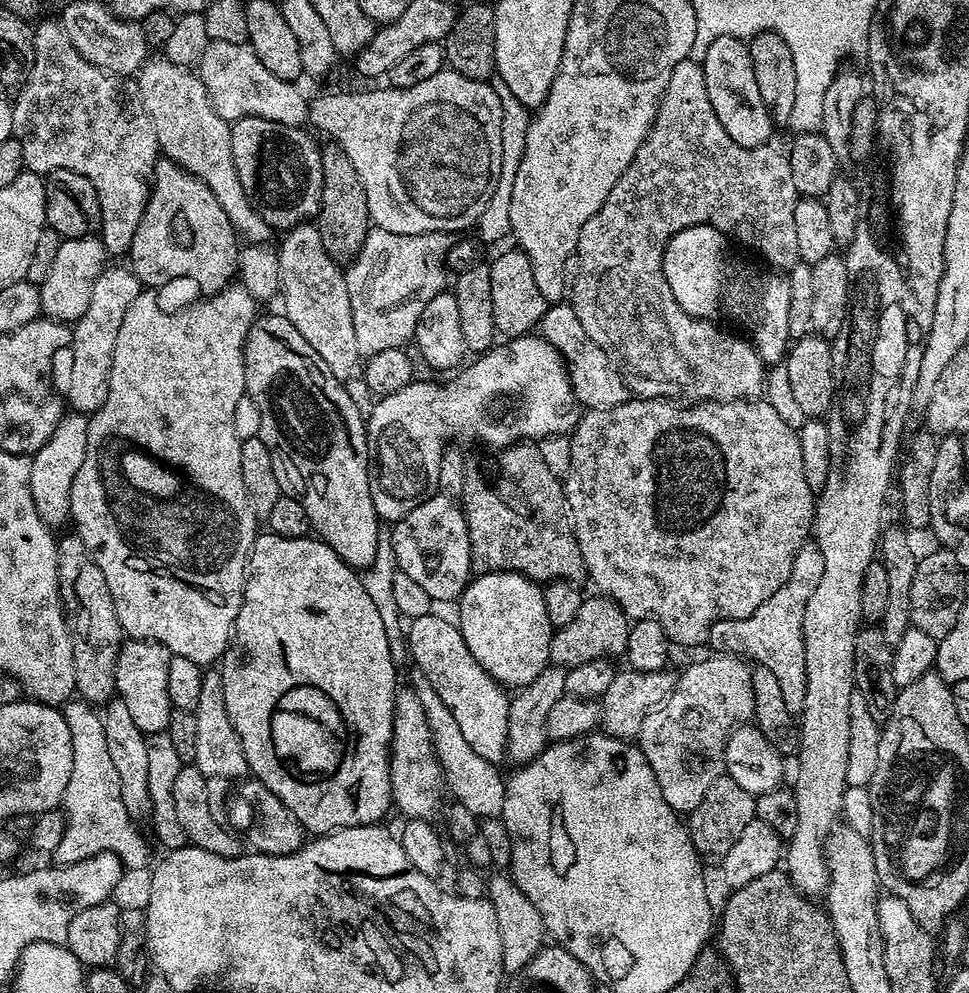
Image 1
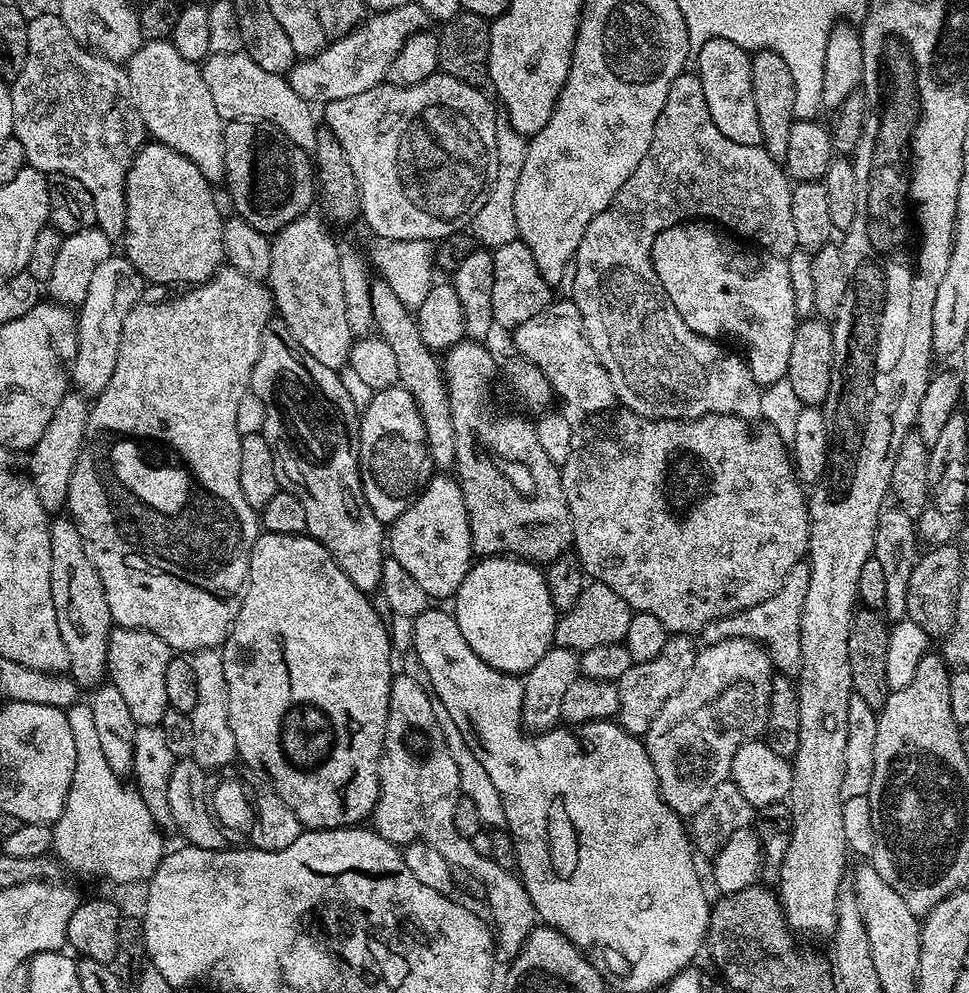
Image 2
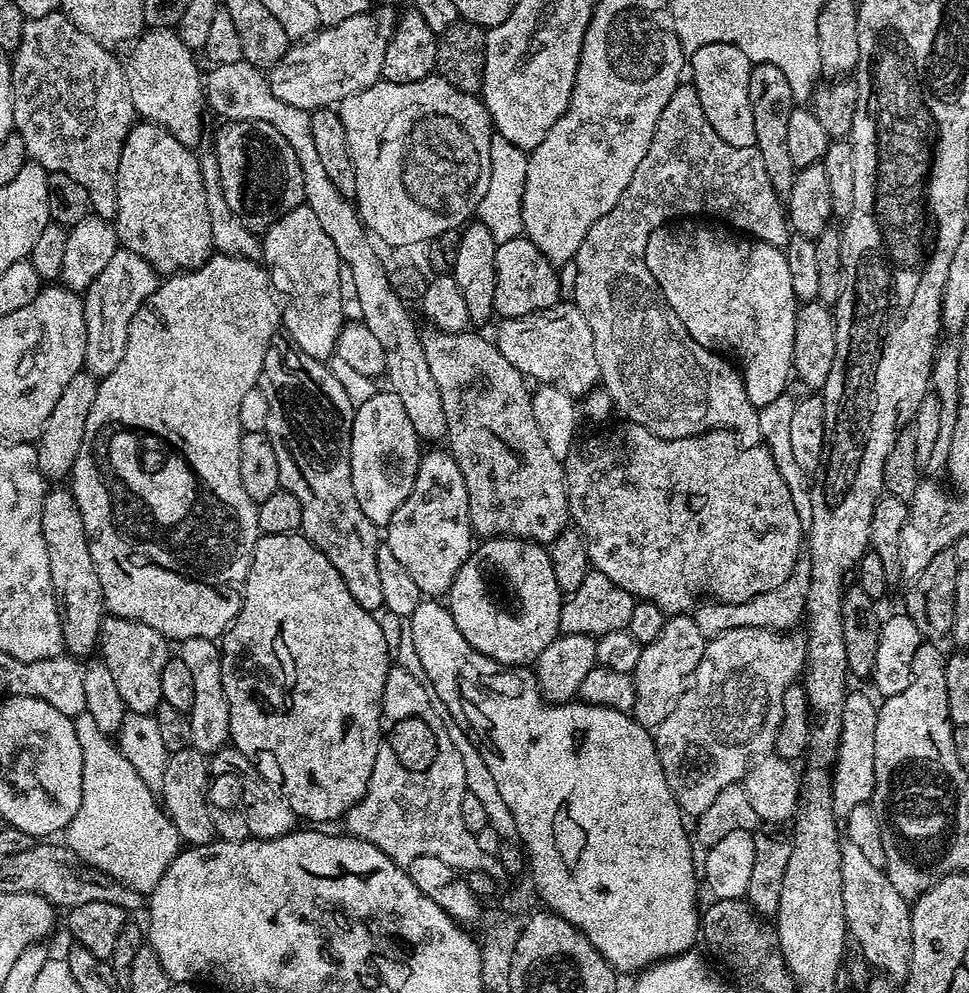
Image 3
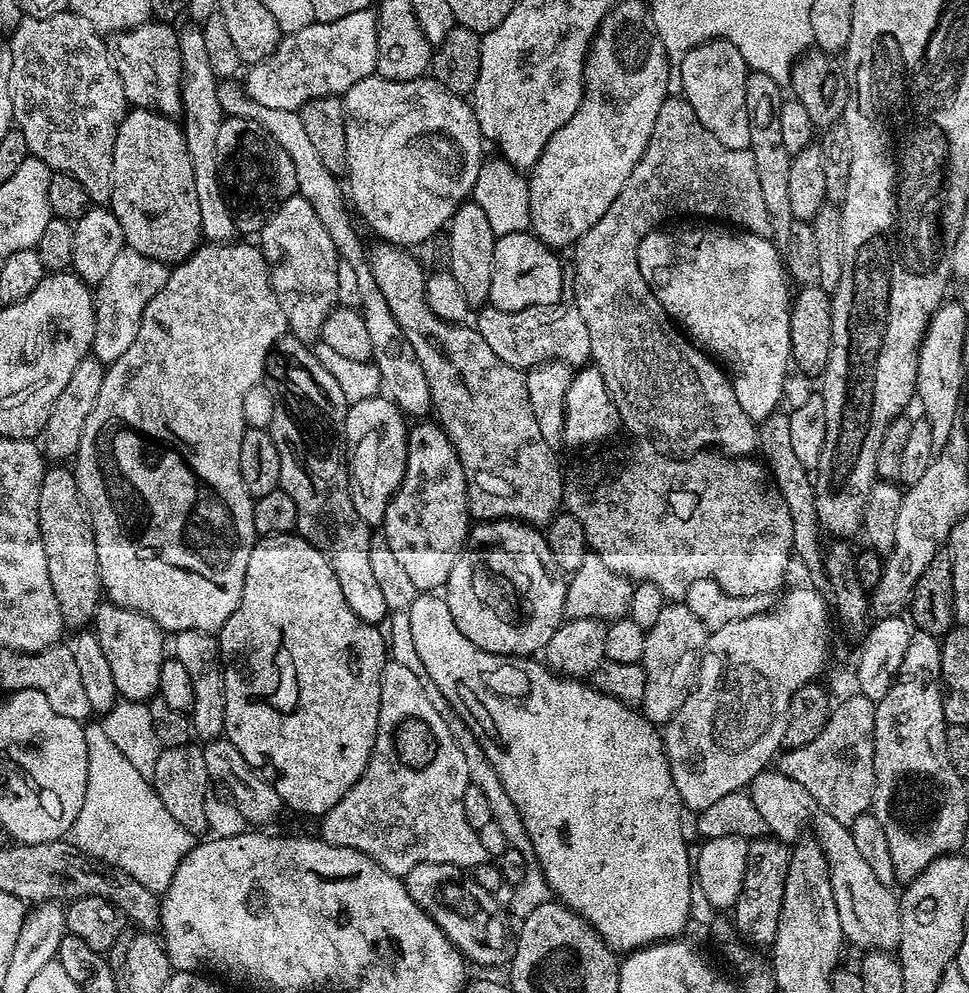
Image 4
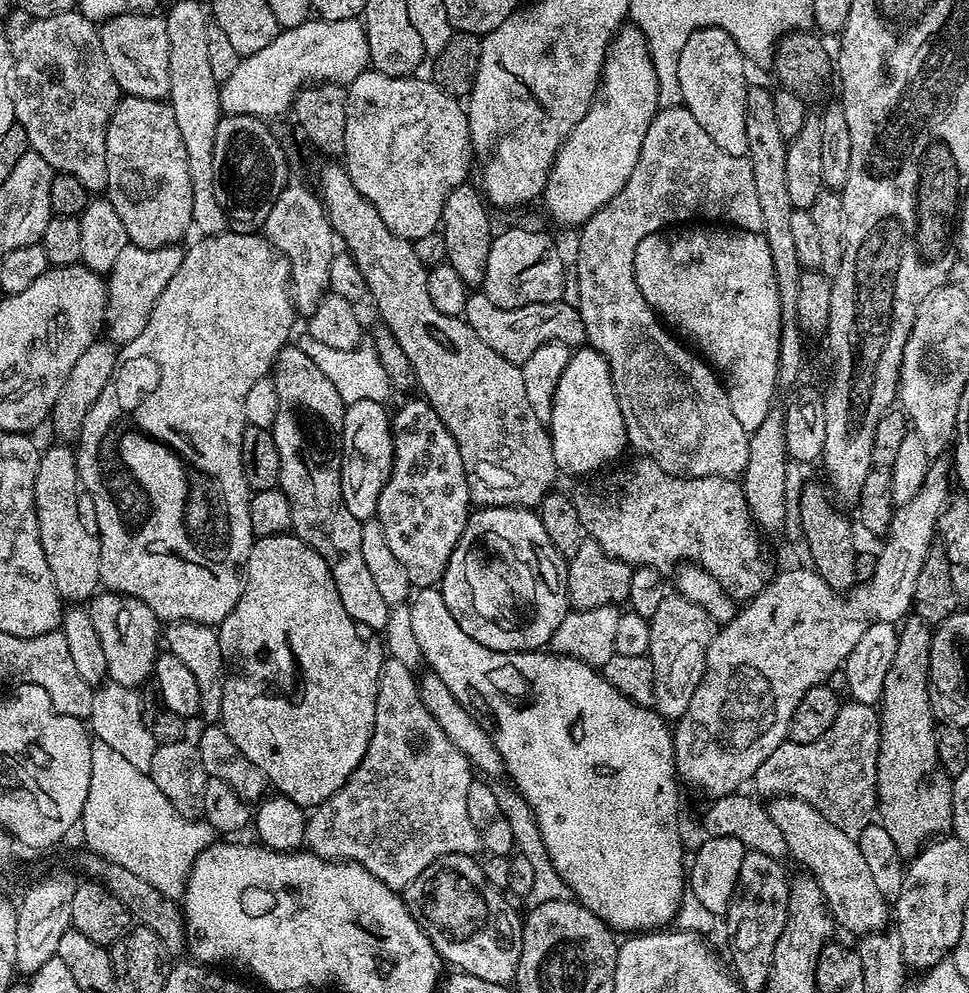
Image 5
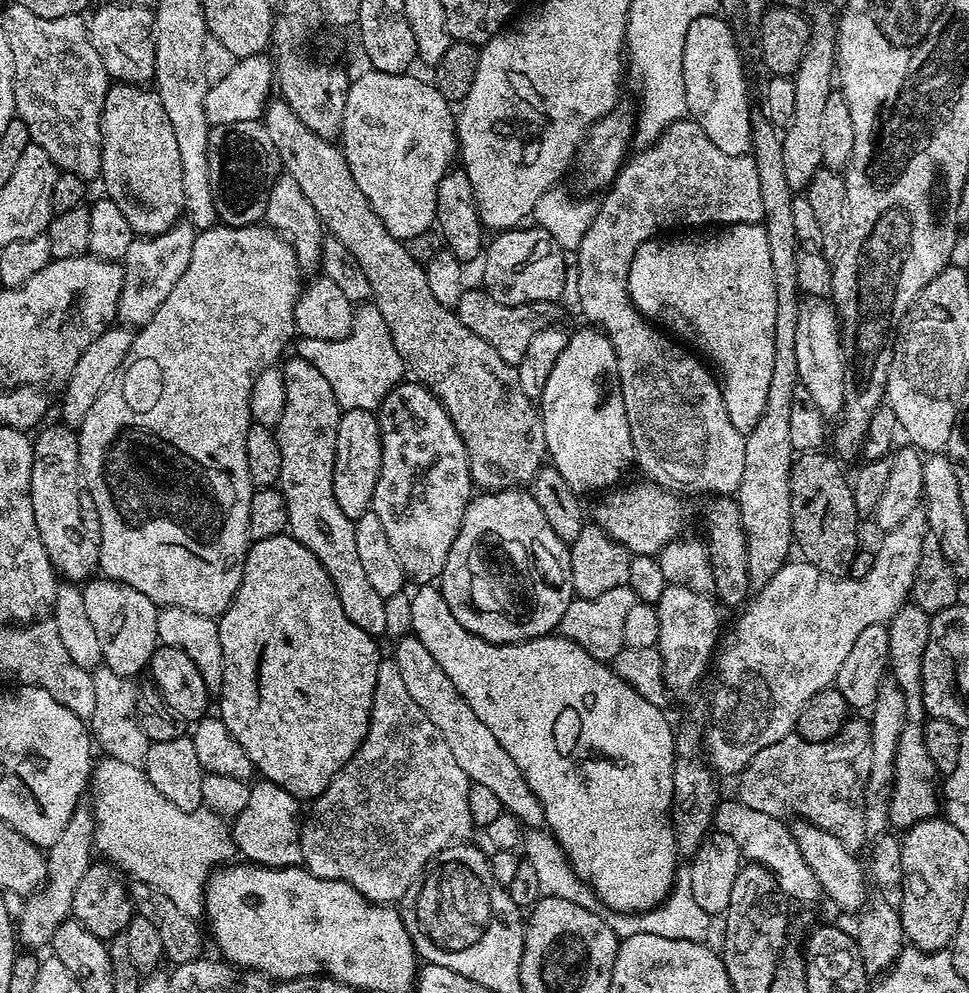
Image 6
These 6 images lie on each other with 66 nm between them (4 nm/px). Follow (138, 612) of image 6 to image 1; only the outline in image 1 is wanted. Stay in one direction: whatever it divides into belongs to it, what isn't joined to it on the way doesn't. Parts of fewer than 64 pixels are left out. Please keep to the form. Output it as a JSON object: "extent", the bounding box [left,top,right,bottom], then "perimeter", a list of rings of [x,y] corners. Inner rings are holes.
{"extent":[114,639,173,734],"perimeter":[[[125,639],[118,650],[118,658],[114,666],[114,682],[116,683],[116,696],[126,706],[132,715],[133,721],[138,725],[138,730],[146,734],[163,733],[168,727],[173,711],[170,702],[170,658],[172,652],[153,640]]]}

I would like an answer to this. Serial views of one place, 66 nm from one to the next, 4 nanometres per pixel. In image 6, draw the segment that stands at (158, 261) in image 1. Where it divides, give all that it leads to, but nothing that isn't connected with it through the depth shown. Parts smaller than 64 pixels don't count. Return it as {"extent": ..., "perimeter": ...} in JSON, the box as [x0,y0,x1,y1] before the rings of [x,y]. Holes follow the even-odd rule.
{"extent":[99,82,184,237],"perimeter":[[[116,82],[111,85],[106,94],[106,102],[104,109],[100,115],[100,129],[102,130],[102,170],[99,179],[104,180],[104,188],[107,199],[114,202],[114,206],[118,206],[118,210],[122,210],[126,222],[130,222],[133,233],[137,237],[141,236],[157,236],[166,230],[175,228],[181,217],[184,216],[184,195],[182,194],[182,158],[178,154],[178,142],[174,139],[174,129],[170,127],[170,117],[166,114],[166,106],[162,106],[162,98],[151,87],[142,84],[125,84]]]}

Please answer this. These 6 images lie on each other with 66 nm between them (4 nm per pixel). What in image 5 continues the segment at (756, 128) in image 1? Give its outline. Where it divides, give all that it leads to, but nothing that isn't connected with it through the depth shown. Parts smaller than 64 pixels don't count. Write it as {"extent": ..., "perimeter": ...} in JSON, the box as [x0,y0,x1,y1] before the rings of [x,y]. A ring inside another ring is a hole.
{"extent":[675,28,750,156],"perimeter":[[[700,28],[690,38],[686,38],[686,46],[682,46],[682,54],[678,54],[675,87],[680,87],[683,107],[694,114],[694,118],[710,138],[726,154],[747,156],[746,146],[746,94],[750,87],[748,76],[744,73],[746,61],[734,38],[721,28]]]}

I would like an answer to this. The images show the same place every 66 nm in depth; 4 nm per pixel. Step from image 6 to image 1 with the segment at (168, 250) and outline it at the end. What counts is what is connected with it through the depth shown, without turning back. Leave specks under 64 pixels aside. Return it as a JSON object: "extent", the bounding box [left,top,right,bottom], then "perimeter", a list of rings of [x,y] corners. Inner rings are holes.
{"extent":[52,267,142,414],"perimeter":[[[105,267],[104,273],[94,282],[94,291],[90,294],[90,306],[86,314],[75,321],[72,328],[72,341],[65,348],[59,348],[52,359],[52,386],[55,395],[71,411],[91,414],[106,402],[108,393],[108,375],[114,358],[114,342],[118,342],[118,330],[130,302],[138,298],[142,290],[140,279],[134,275],[131,267]]]}

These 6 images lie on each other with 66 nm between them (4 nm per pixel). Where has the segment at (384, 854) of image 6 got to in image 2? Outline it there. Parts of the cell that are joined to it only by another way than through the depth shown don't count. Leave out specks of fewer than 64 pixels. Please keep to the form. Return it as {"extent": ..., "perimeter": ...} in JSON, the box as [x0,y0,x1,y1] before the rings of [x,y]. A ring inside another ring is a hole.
{"extent":[370,675,538,962],"perimeter":[[[393,675],[384,749],[380,755],[380,793],[370,817],[371,827],[397,846],[417,842],[434,846],[453,869],[461,868],[462,873],[484,882],[497,953],[511,962],[538,927],[534,902],[530,902],[530,894],[526,894],[526,886],[516,872],[502,870],[491,856],[478,854],[471,839],[454,830],[454,806],[461,795],[458,766],[448,748],[447,735],[438,726],[438,718],[434,718],[430,696],[414,678]]]}

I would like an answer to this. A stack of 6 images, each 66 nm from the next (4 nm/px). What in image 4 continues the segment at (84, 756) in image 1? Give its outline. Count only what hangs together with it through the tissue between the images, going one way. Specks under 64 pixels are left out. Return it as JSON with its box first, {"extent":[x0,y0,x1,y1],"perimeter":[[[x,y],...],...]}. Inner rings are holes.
{"extent":[71,722,194,894],"perimeter":[[[88,722],[84,724],[86,734],[86,798],[82,802],[82,810],[78,810],[76,825],[72,827],[71,839],[77,848],[87,856],[102,861],[104,864],[114,866],[118,870],[126,870],[130,878],[135,878],[146,886],[146,890],[163,894],[170,886],[174,878],[174,872],[190,854],[194,843],[194,833],[186,830],[186,826],[178,823],[170,815],[170,810],[162,806],[162,802],[156,797],[156,790],[152,786],[151,779],[143,777],[134,770],[134,765],[122,754],[118,747],[114,746],[109,735],[100,722]]]}

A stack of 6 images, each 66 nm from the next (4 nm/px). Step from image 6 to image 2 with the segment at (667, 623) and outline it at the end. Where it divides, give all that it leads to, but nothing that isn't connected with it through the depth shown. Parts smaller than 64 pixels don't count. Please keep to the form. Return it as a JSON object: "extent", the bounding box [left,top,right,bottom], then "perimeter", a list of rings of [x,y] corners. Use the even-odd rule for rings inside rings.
{"extent":[618,634,697,737],"perimeter":[[[676,634],[668,639],[666,646],[662,646],[662,652],[656,658],[650,658],[650,662],[632,664],[630,670],[626,670],[626,674],[622,674],[622,678],[618,681],[620,727],[632,736],[644,737],[650,730],[650,722],[654,722],[658,710],[662,710],[662,706],[666,706],[666,702],[674,698],[678,690],[682,690],[690,674],[690,666],[694,666],[697,651],[697,641],[691,635]]]}

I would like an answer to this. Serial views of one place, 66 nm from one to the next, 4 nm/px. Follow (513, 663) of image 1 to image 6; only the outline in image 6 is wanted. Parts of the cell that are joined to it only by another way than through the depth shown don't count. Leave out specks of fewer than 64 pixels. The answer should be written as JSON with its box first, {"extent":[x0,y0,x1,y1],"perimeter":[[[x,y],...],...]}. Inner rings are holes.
{"extent":[438,488,574,644],"perimeter":[[[507,488],[498,494],[477,495],[474,502],[469,503],[438,581],[450,614],[454,614],[470,634],[478,634],[478,638],[494,644],[517,644],[555,633],[562,622],[564,608],[570,606],[574,598],[566,545],[548,528],[546,514],[540,512],[531,495],[522,493],[520,488]]]}

